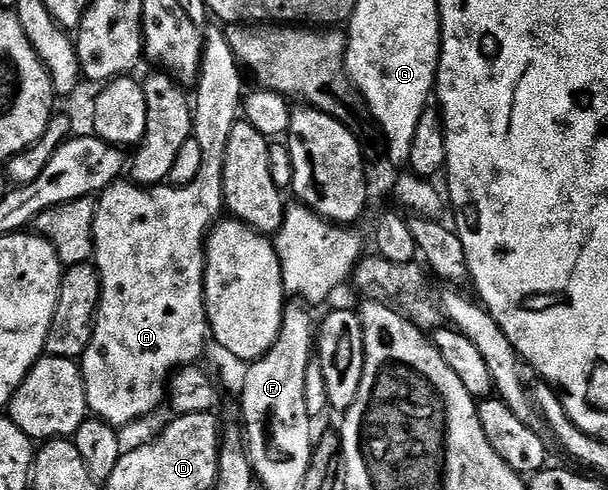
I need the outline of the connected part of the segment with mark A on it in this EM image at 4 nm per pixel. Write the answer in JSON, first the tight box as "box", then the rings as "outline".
{"box":[80,27,244,430],"outline":[[[211,27],[206,33],[200,61],[202,77],[198,80],[198,100],[196,96],[192,104],[194,136],[204,154],[198,177],[188,186],[170,192],[147,190],[129,179],[119,178],[109,184],[96,200],[92,229],[93,263],[102,283],[102,297],[98,303],[94,333],[80,357],[80,367],[86,387],[87,409],[115,430],[122,430],[125,424],[148,415],[161,400],[163,403],[168,377],[186,365],[197,365],[206,348],[206,340],[208,344],[212,336],[210,322],[206,318],[204,294],[206,237],[224,212],[224,154],[228,148],[228,134],[232,132],[232,126],[239,123],[244,108],[244,72],[234,59],[225,31],[218,28]]]}

